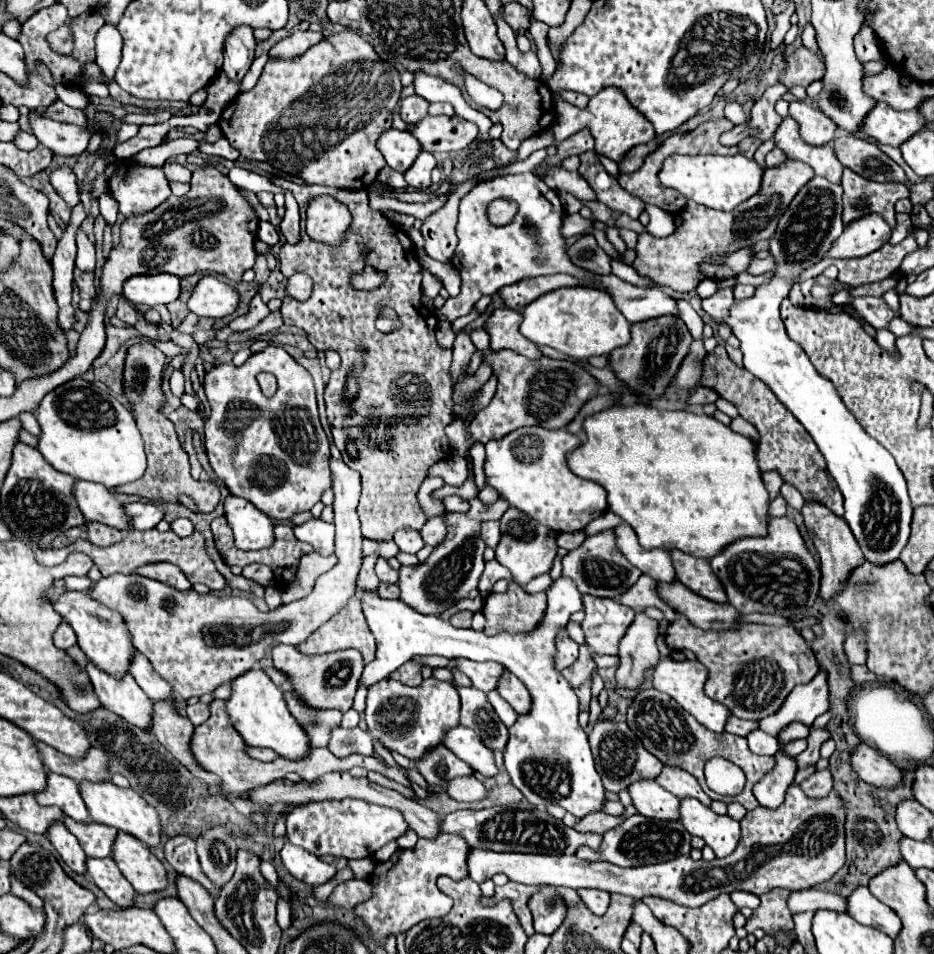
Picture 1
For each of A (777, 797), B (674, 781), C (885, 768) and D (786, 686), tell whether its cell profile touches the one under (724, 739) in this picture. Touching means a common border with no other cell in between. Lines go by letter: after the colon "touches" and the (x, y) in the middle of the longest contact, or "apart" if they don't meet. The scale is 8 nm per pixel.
A: touches (761, 779)
B: touches (694, 777)
C: apart
D: apart

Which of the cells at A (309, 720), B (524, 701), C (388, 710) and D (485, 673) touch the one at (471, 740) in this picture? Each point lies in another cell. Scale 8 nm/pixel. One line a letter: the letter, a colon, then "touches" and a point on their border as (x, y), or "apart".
A: apart
B: apart
C: touches (447, 730)
D: apart

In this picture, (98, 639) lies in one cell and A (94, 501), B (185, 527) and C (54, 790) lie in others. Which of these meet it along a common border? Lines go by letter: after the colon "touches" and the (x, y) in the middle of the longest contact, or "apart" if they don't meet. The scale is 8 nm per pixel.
A: apart
B: apart
C: apart

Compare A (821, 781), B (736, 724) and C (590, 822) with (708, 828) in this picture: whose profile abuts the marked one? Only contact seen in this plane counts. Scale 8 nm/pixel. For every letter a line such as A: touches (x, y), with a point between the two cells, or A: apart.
A: apart
B: apart
C: apart

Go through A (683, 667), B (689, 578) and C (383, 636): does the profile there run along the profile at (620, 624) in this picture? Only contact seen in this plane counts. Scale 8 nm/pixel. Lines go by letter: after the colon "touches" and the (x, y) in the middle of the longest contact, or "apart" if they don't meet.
A: apart
B: apart
C: touches (582, 602)

